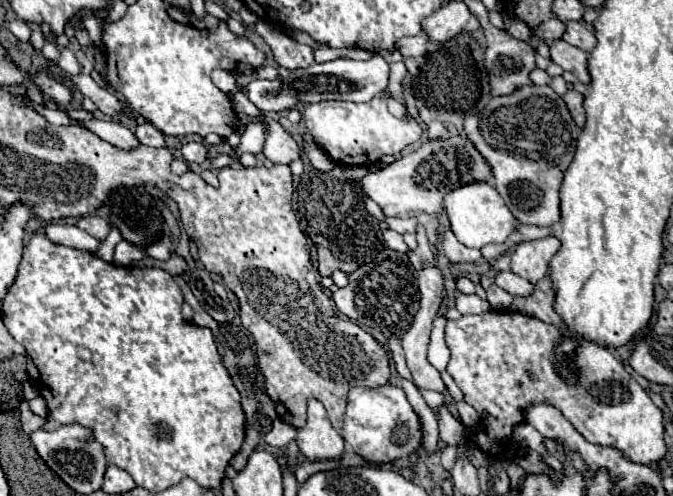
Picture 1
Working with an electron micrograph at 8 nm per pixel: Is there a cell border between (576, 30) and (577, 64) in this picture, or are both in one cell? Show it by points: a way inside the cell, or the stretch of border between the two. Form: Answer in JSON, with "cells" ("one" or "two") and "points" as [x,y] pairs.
{"cells":"two","points":[[563,39],[566,42],[568,42],[568,44],[571,44],[572,46],[577,46],[578,48],[580,48],[580,50],[589,53]]}

